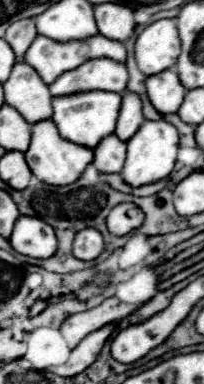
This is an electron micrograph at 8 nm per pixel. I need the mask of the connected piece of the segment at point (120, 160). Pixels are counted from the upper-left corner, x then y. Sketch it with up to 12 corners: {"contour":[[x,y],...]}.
{"contour":[[107,135],[93,149],[93,165],[101,173],[119,173],[125,143]]}

